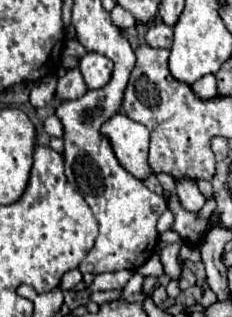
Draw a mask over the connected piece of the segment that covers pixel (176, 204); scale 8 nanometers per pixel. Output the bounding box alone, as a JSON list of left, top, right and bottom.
[168,195,212,247]

